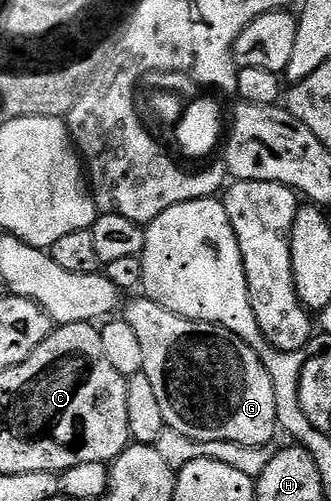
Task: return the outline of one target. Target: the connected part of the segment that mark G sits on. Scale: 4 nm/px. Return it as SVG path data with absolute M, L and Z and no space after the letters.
M147 297L132 299L123 308L122 317L134 329L142 345L143 374L150 376L156 384L154 393L162 409L167 430L177 431L194 441L230 441L238 445L267 448L268 442L278 432L278 412L274 385L270 373L262 361L230 329L217 323L199 323L186 317L178 317L162 309Z

